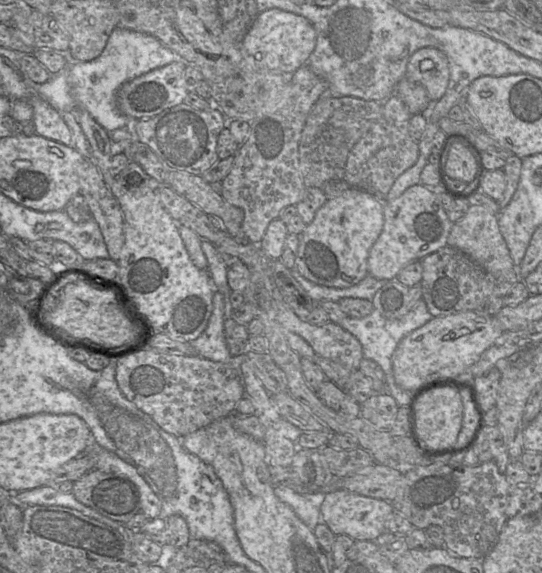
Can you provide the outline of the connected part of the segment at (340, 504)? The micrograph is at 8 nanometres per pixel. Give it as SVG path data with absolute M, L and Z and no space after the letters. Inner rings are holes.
M343 488L328 492L319 509L322 522L336 536L347 535L355 541L375 541L387 531L387 523L394 512L389 501L365 497Z

